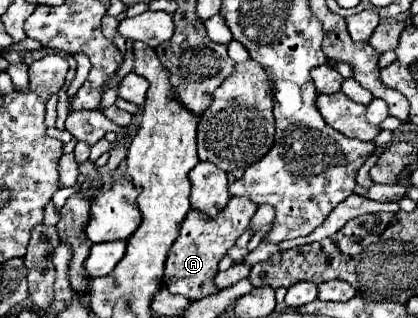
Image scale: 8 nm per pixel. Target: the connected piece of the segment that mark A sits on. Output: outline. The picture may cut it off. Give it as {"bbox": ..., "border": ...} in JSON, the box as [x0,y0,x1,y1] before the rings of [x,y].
{"bbox":[162,198,258,300],"border":[[[230,198],[226,208],[214,218],[192,208],[186,214],[184,222],[180,224],[180,234],[168,252],[164,278],[162,278],[164,286],[172,294],[182,294],[188,300],[200,300],[204,296],[216,294],[218,286],[214,284],[214,276],[218,274],[218,262],[234,246],[238,236],[248,228],[256,210],[258,210],[258,204],[254,204],[248,198]]]}

